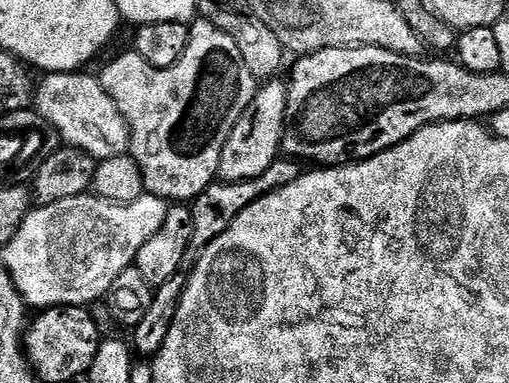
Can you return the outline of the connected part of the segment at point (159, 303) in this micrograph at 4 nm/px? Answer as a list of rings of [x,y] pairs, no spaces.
[[[281,157],[274,161],[274,165],[270,165],[270,169],[266,169],[266,173],[262,173],[262,177],[234,183],[217,181],[210,184],[196,199],[191,200],[190,206],[194,213],[194,233],[190,236],[190,246],[186,249],[186,257],[182,257],[180,271],[174,273],[174,277],[170,277],[170,281],[166,281],[166,285],[153,290],[150,309],[146,309],[146,317],[142,321],[138,321],[138,325],[134,329],[134,335],[136,335],[134,351],[137,356],[155,357],[162,349],[162,345],[166,345],[166,337],[170,333],[170,325],[174,325],[174,313],[178,313],[178,305],[182,301],[182,293],[188,284],[188,276],[198,265],[206,245],[210,245],[210,241],[214,241],[222,233],[226,233],[226,229],[230,229],[234,217],[238,217],[238,213],[242,213],[242,209],[254,205],[254,201],[258,201],[262,197],[298,181],[300,174],[302,174],[300,160]]]

